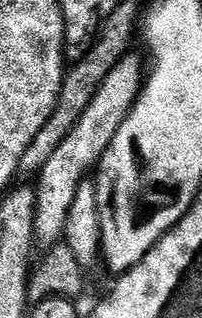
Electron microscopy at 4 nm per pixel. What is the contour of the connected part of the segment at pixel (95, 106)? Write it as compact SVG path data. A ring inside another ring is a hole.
M127 53L104 78L97 94L84 110L84 114L80 116L72 132L66 136L64 142L39 172L40 182L35 187L37 204L34 224L35 237L39 243L44 242L44 245L51 246L61 241L65 235L67 217L79 185L87 179L89 175L87 173L99 165L102 155L115 139L120 125L134 107L146 79L146 67L144 68L135 54Z

